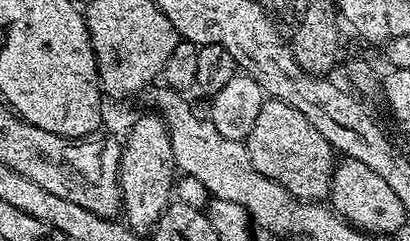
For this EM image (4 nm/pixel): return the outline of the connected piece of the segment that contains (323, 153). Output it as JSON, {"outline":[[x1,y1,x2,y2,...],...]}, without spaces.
{"outline":[[265,99,262,110,258,110,258,119,254,121,254,130,250,130,248,135,246,147,250,154,250,162,254,162,254,170,278,182,278,186,285,188,297,200,324,202,329,199,332,191,332,175,338,163,337,153,330,146,330,142,326,142,326,138,322,138,322,134,314,130,310,118,294,110,294,106,286,106,286,102,281,100]]}

